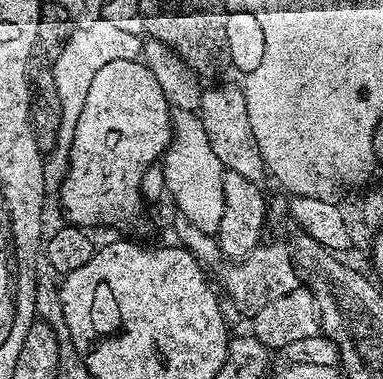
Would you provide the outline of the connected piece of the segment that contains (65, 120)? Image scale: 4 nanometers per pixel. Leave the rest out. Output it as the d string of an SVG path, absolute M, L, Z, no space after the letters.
M98 17L93 22L80 24L73 29L70 40L55 55L51 63L54 72L54 84L58 84L58 100L62 100L62 125L58 128L58 140L52 151L44 159L44 177L52 180L56 174L56 165L61 165L62 155L74 144L74 128L78 125L78 115L86 105L86 96L90 93L90 83L95 74L110 60L137 60L142 54L141 35L125 32L117 28L111 20Z

